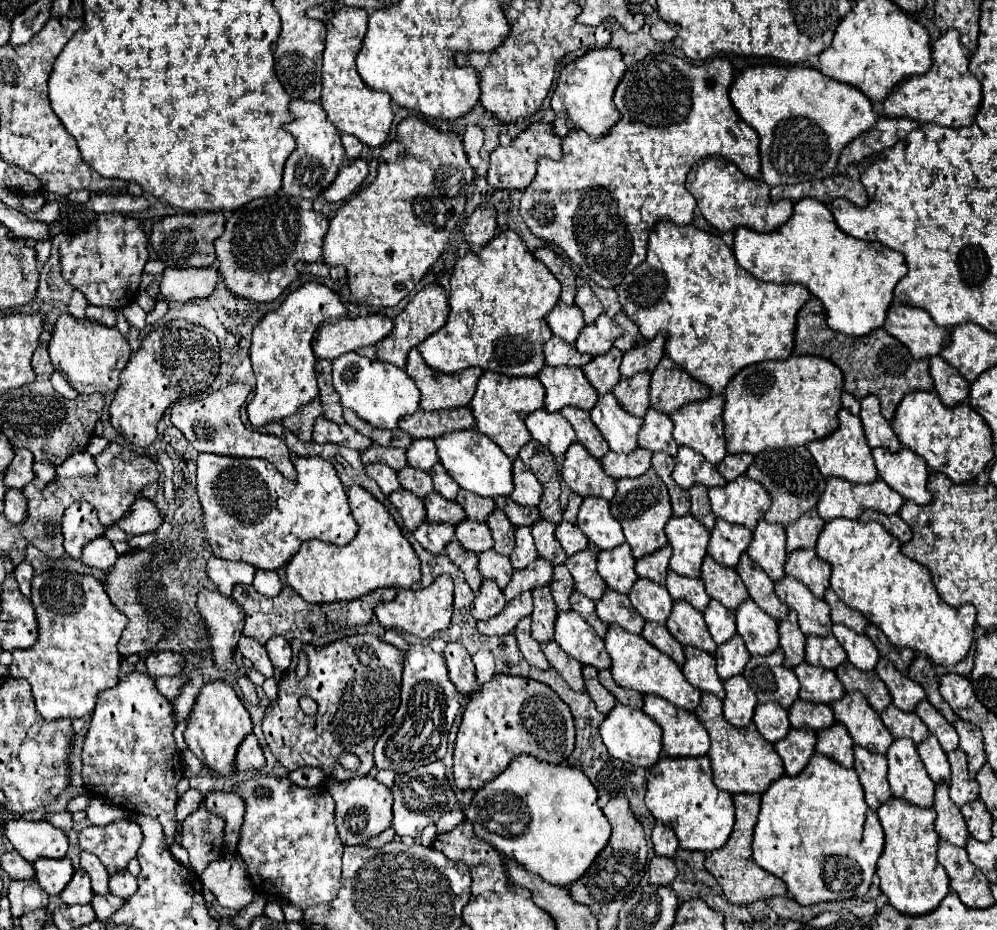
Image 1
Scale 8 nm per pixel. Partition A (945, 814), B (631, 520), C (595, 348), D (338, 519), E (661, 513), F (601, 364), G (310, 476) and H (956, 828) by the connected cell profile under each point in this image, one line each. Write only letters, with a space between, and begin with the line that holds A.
A H
B E
C
D G
F

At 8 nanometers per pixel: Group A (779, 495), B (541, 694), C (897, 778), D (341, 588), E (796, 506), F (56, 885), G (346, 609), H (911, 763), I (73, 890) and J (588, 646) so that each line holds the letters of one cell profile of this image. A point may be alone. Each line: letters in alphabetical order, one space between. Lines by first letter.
A E
B
C H
D
F
G
I
J

